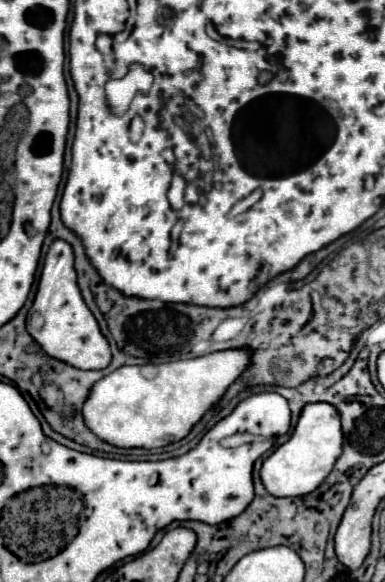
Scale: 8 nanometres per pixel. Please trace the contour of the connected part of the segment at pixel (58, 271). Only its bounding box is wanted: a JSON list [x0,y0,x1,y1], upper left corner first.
[26,240,110,370]

